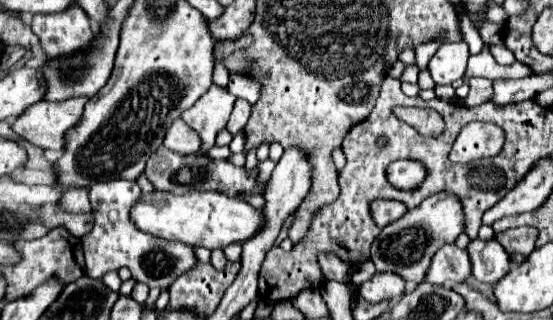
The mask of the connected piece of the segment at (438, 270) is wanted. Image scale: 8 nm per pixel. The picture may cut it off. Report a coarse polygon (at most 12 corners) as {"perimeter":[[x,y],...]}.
{"perimeter":[[442,246],[426,274],[430,284],[466,282],[472,274],[468,252]]}

